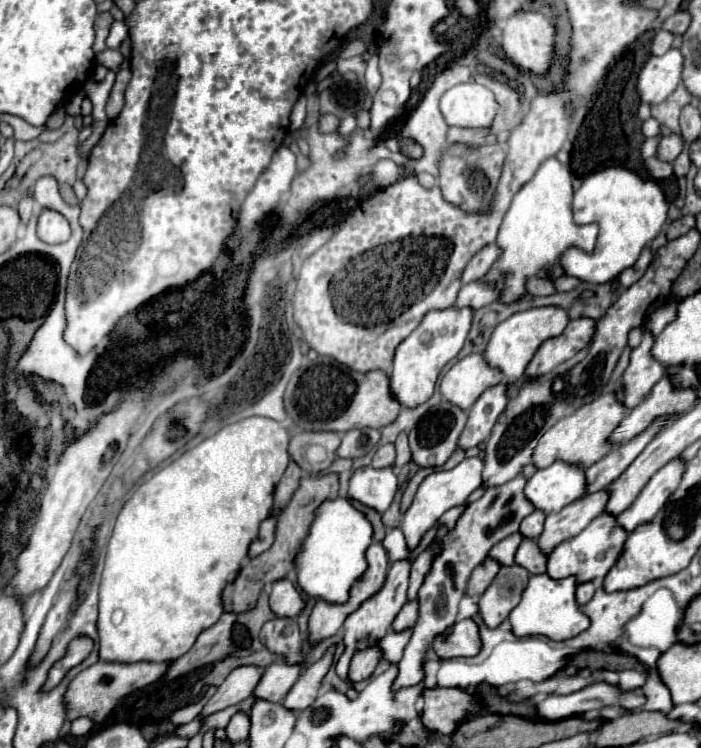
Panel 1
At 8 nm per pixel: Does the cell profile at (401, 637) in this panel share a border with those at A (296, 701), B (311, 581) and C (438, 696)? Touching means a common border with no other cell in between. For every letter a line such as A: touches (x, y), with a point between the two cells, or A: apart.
A: apart
B: apart
C: apart

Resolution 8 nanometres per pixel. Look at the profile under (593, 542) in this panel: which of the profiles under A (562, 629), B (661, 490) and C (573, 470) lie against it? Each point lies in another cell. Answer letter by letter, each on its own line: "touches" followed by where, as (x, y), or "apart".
A: touches (562, 577)
B: touches (623, 524)
C: apart

